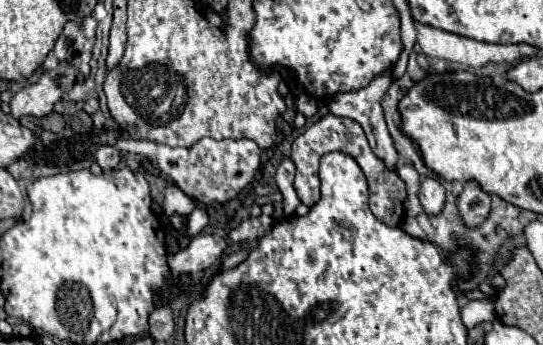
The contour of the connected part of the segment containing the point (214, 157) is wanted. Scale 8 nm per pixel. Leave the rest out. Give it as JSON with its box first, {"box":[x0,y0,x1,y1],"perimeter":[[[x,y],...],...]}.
{"box":[114,138,260,206],"perimeter":[[[122,138],[117,140],[114,147],[120,152],[134,152],[134,154],[154,160],[164,174],[174,178],[176,186],[184,194],[188,194],[208,206],[216,200],[228,202],[228,200],[238,198],[240,192],[254,182],[254,174],[260,166],[260,148],[254,140],[248,140],[248,138],[240,138],[240,140],[202,138],[192,148],[170,148],[166,144],[158,144],[158,142],[150,142],[150,140]]]}

